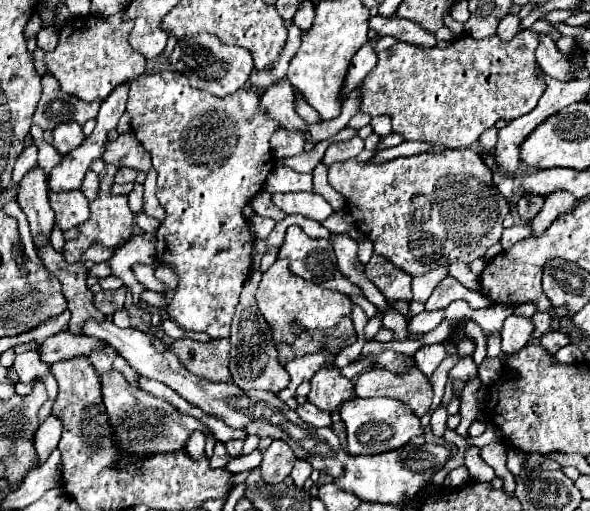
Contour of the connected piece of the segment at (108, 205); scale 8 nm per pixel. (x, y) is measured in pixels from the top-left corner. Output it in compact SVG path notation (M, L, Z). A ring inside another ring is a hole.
M107 164L107 168L101 172L101 194L97 200L91 202L91 216L89 220L85 220L79 230L81 230L81 236L75 240L75 242L65 242L65 260L67 262L77 262L81 252L89 248L89 244L93 240L101 242L103 246L121 246L129 240L131 232L133 232L133 212L129 210L129 204L127 204L127 196L111 196L109 194L109 188L113 184L113 176L115 172L119 170L119 166L115 164Z

